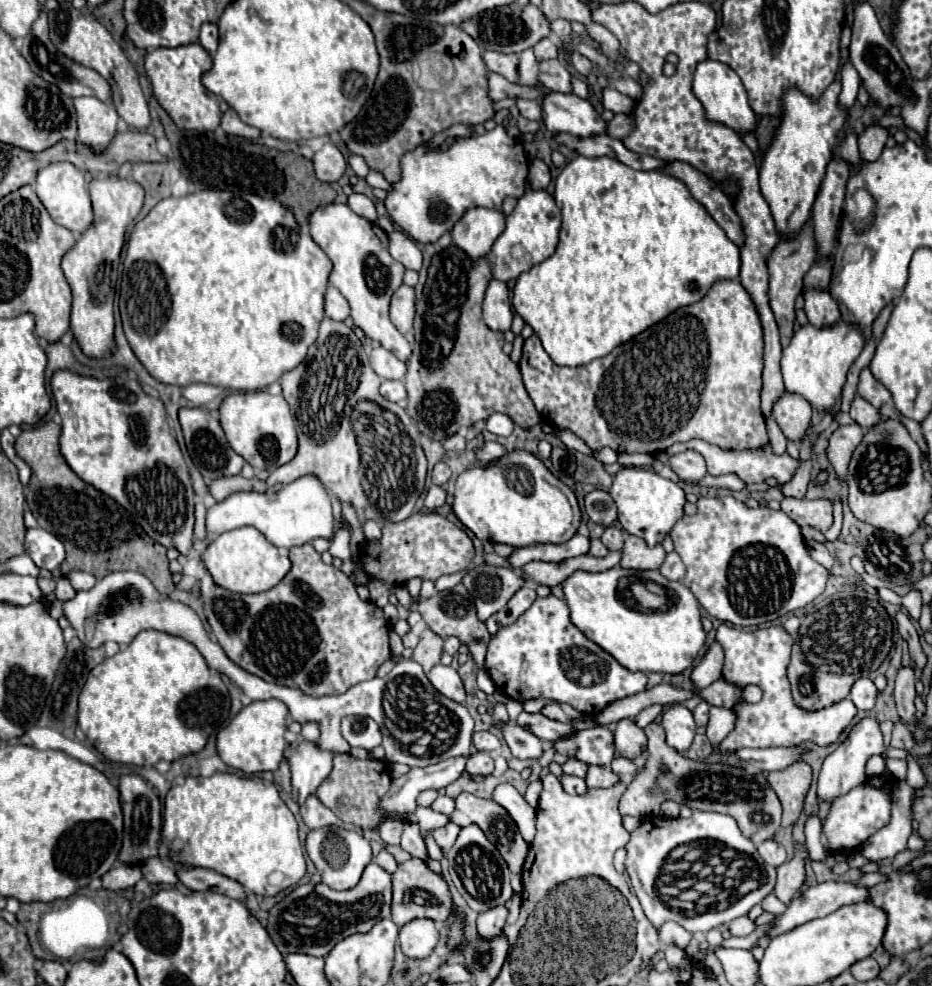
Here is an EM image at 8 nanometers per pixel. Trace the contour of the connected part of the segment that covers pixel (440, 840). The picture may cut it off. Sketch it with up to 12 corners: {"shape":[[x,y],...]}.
{"shape":[[450,821],[432,833],[446,853],[454,845],[460,827]]}

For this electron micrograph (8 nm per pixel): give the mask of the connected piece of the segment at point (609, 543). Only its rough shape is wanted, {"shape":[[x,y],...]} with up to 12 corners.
{"shape":[[610,525],[602,533],[602,543],[610,551],[620,551],[624,533]]}

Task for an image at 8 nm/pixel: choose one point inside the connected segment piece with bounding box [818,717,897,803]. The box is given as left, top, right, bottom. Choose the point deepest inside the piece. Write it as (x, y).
(843, 770)

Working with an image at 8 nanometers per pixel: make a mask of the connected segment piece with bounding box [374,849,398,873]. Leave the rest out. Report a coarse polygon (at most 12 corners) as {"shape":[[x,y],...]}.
{"shape":[[382,849],[376,859],[388,873],[398,869],[396,859]]}

